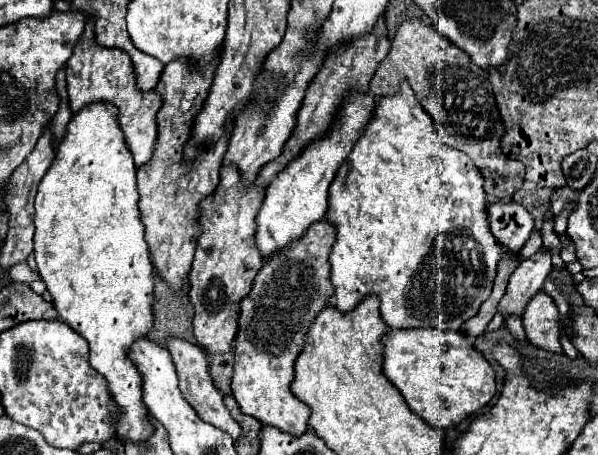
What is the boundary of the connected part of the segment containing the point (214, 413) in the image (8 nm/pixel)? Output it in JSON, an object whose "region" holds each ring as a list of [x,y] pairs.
{"region":[[[168,337],[166,341],[168,345],[168,351],[172,353],[172,359],[174,359],[174,365],[176,365],[176,373],[178,373],[178,379],[180,379],[180,391],[184,395],[184,399],[196,409],[196,413],[212,423],[214,427],[226,431],[232,435],[232,439],[238,439],[240,435],[240,425],[230,417],[226,405],[224,405],[224,395],[222,391],[216,389],[210,373],[208,373],[208,359],[206,359],[206,351],[200,347],[200,345],[194,345],[194,343],[188,343],[180,337]]]}

